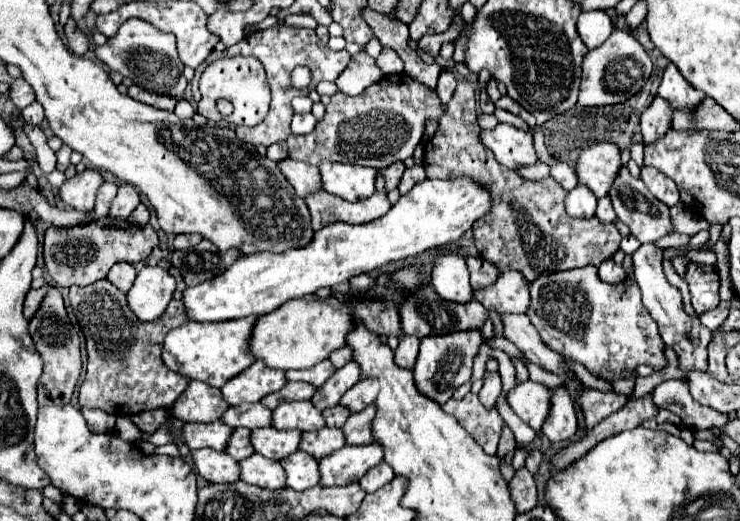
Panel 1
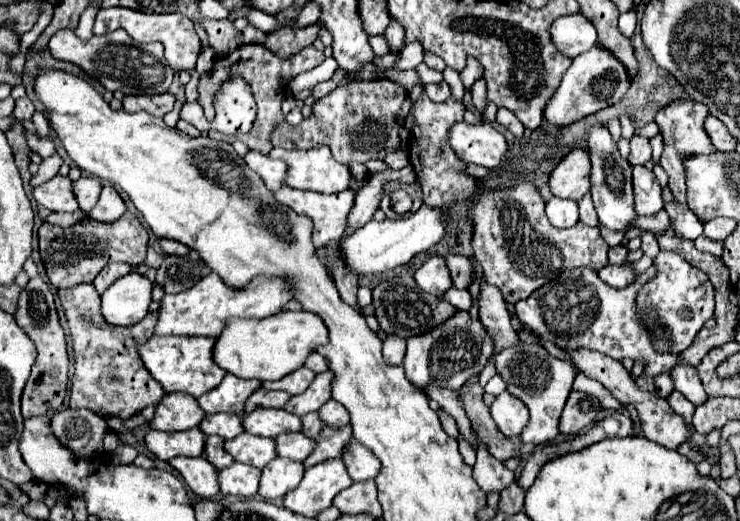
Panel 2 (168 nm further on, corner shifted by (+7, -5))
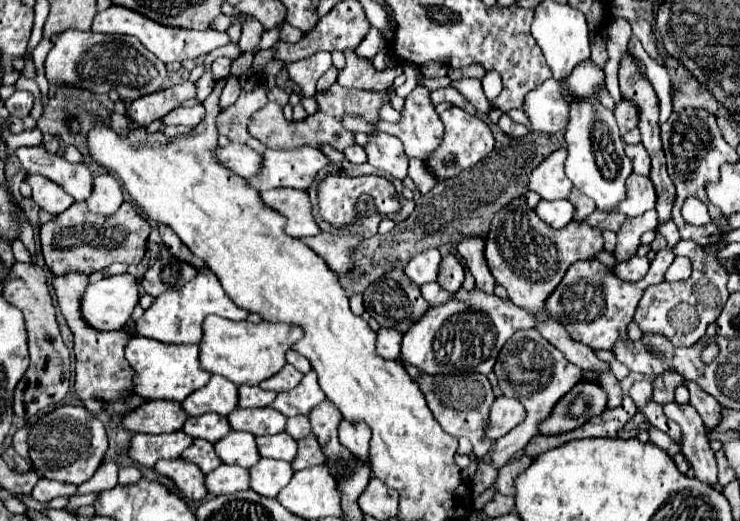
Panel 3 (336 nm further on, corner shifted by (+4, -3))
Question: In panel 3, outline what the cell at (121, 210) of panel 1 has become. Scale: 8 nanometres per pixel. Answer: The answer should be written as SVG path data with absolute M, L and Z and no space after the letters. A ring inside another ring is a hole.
M101 174L93 178L93 192L87 200L89 210L95 214L109 216L117 212L117 208L123 204L123 192L115 176L111 174Z

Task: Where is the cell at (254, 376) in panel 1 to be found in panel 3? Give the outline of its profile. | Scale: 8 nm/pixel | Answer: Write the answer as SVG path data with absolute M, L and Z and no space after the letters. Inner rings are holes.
M211 376L205 388L193 392L181 402L181 408L189 416L201 416L205 412L229 416L237 408L237 386L225 378Z

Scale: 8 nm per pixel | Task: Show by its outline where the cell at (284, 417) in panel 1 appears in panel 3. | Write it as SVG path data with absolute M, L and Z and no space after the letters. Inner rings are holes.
M235 408L227 416L227 422L231 430L249 432L253 436L267 436L267 434L279 434L275 430L283 432L287 418L281 412L267 408Z

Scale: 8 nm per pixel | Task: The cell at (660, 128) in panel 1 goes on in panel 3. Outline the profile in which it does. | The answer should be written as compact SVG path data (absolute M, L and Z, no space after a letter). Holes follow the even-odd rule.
M637 144L637 146L625 146L625 154L629 156L635 174L639 174L639 176L649 176L651 160L649 160L649 154L647 154L647 150L645 150L643 144Z

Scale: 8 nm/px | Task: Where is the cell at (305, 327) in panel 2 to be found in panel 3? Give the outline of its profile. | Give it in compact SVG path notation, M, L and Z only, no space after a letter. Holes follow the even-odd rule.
M209 316L203 320L203 338L199 342L199 362L209 374L219 374L237 386L249 384L255 386L263 378L269 378L285 366L285 350L301 338L301 328L289 324L251 324L251 322L233 322L221 316Z

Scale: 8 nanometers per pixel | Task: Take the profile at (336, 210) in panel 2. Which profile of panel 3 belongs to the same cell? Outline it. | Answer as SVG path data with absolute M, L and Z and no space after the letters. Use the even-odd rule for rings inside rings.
M277 188L277 190L261 192L259 196L271 210L287 218L285 224L287 236L301 238L301 236L313 236L321 232L311 214L311 202L307 192L293 190L293 188Z

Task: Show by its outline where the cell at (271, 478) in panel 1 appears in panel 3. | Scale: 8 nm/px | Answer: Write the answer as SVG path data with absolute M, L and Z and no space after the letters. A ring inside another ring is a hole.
M221 464L213 472L205 476L205 488L209 494L233 494L237 490L249 488L249 470L241 470L241 466Z

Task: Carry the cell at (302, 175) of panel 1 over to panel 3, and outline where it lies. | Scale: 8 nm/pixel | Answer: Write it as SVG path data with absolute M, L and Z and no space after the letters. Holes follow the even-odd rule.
M229 142L227 146L217 146L215 160L241 178L249 178L249 174L257 174L257 170L261 170L261 156L245 144Z

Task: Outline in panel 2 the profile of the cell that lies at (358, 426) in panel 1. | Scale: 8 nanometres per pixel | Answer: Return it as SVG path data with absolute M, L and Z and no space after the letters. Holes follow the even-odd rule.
M346 424L342 428L326 426L322 430L322 436L316 438L318 448L312 452L312 456L306 458L304 466L310 468L318 462L324 462L330 458L340 458L344 454L344 448L350 444L350 440L352 440L352 426L350 424Z

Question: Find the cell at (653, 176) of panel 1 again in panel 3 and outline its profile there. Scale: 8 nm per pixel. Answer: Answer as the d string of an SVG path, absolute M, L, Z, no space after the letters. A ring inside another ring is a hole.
M631 174L627 178L627 198L615 208L615 212L621 212L625 216L641 216L647 210L655 208L655 190L649 178L641 178L637 174Z

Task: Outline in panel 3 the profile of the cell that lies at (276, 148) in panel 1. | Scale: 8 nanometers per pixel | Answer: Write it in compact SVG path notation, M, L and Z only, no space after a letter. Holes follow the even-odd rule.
M301 146L293 150L265 150L261 172L247 178L247 184L257 192L271 190L271 188L299 188L307 190L317 170L325 168L329 160L319 148Z

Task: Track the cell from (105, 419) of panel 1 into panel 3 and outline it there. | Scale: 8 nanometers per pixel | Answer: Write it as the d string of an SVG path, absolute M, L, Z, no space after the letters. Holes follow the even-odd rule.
M59 406L29 426L29 458L35 472L47 480L67 482L75 486L83 484L103 462L105 450L105 428L85 406Z

